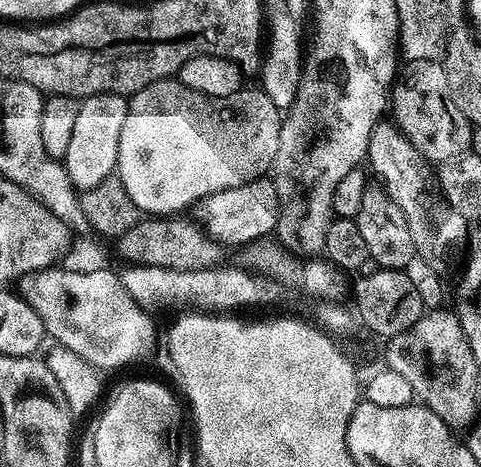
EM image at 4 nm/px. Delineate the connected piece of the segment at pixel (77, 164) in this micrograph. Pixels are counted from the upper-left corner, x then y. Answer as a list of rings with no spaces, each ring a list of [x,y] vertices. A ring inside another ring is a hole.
[[[110,93],[88,95],[80,102],[77,122],[73,124],[73,137],[69,141],[69,149],[61,158],[71,178],[71,184],[80,192],[93,189],[93,185],[101,185],[101,181],[105,181],[118,168],[121,129],[125,125],[128,110],[129,103],[124,96]]]

